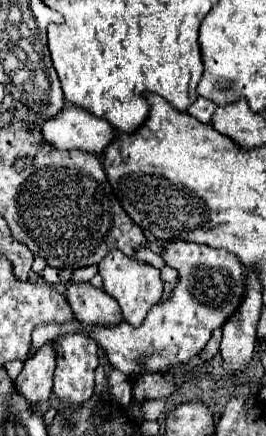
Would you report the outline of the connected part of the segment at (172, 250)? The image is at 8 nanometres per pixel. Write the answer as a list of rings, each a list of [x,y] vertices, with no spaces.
[[[167,241],[163,247],[161,257],[165,265],[179,273],[179,281],[173,287],[171,297],[151,307],[143,325],[137,329],[129,323],[119,323],[91,333],[99,347],[107,353],[109,363],[125,375],[135,373],[135,361],[143,363],[149,371],[169,371],[173,365],[187,363],[203,351],[211,333],[221,329],[223,323],[235,315],[239,299],[243,299],[245,267],[229,251],[191,241]]]

